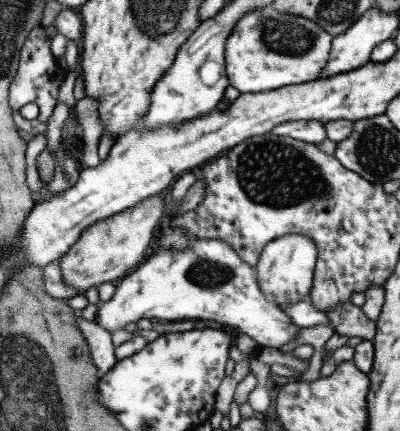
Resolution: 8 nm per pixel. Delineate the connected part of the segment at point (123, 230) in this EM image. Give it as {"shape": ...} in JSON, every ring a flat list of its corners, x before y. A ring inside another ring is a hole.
{"shape":[[155,194,119,214,93,222,93,225,81,232,76,244,59,259,63,282,69,284,69,288,85,293,91,286,98,287,105,282,119,282,125,278,146,258,147,249,151,239,156,236,156,226,160,224,164,210,163,197]]}

